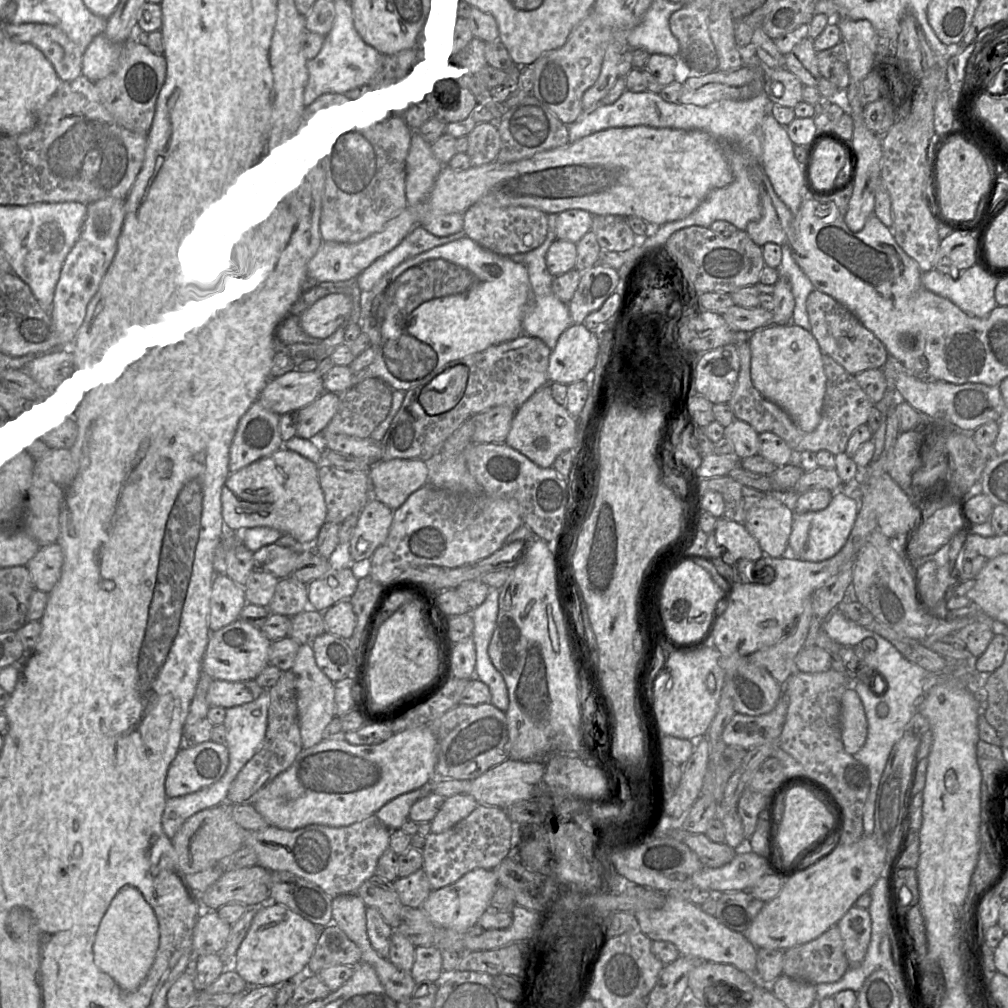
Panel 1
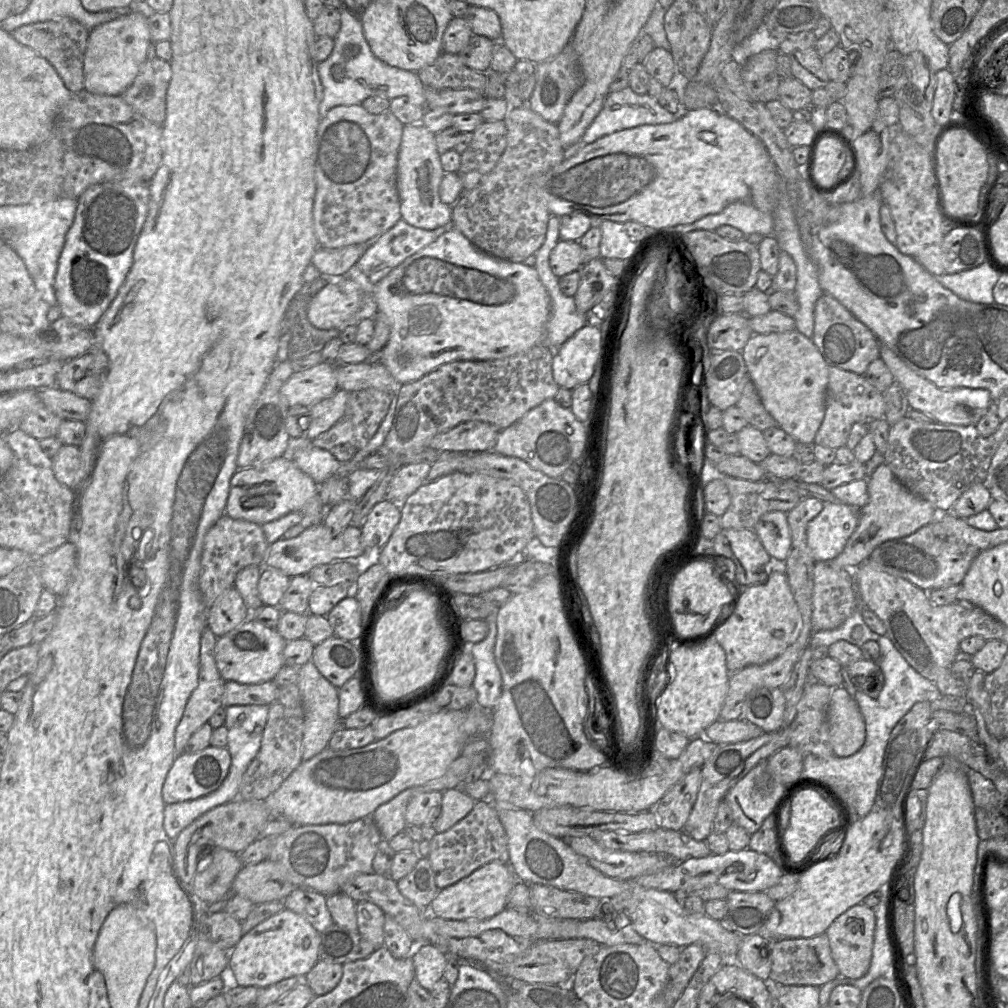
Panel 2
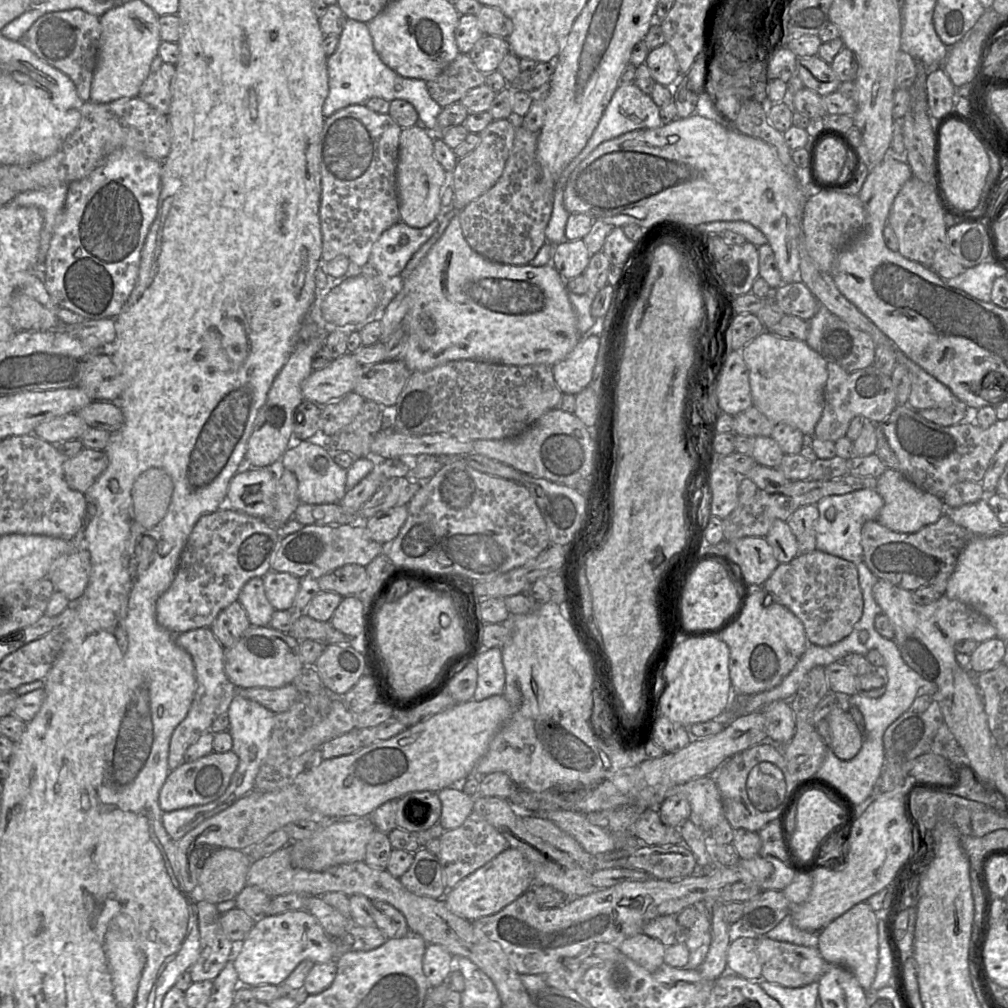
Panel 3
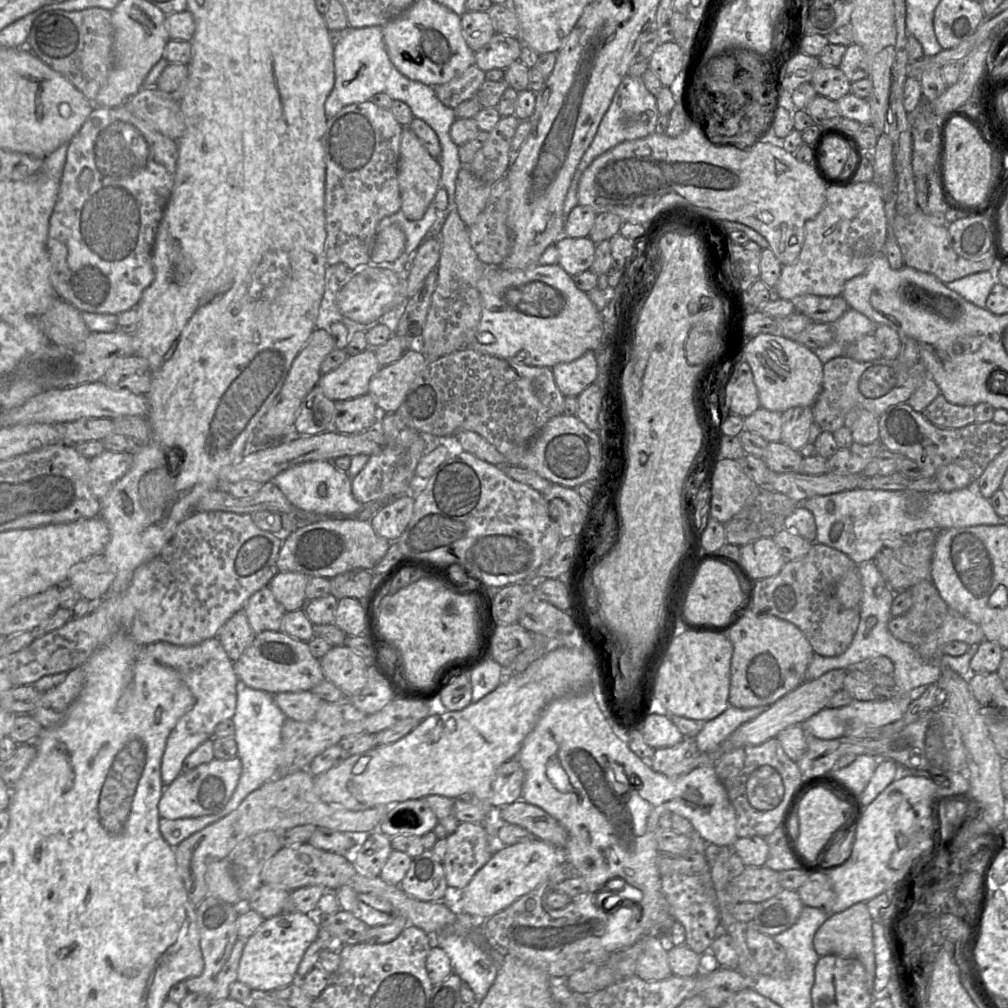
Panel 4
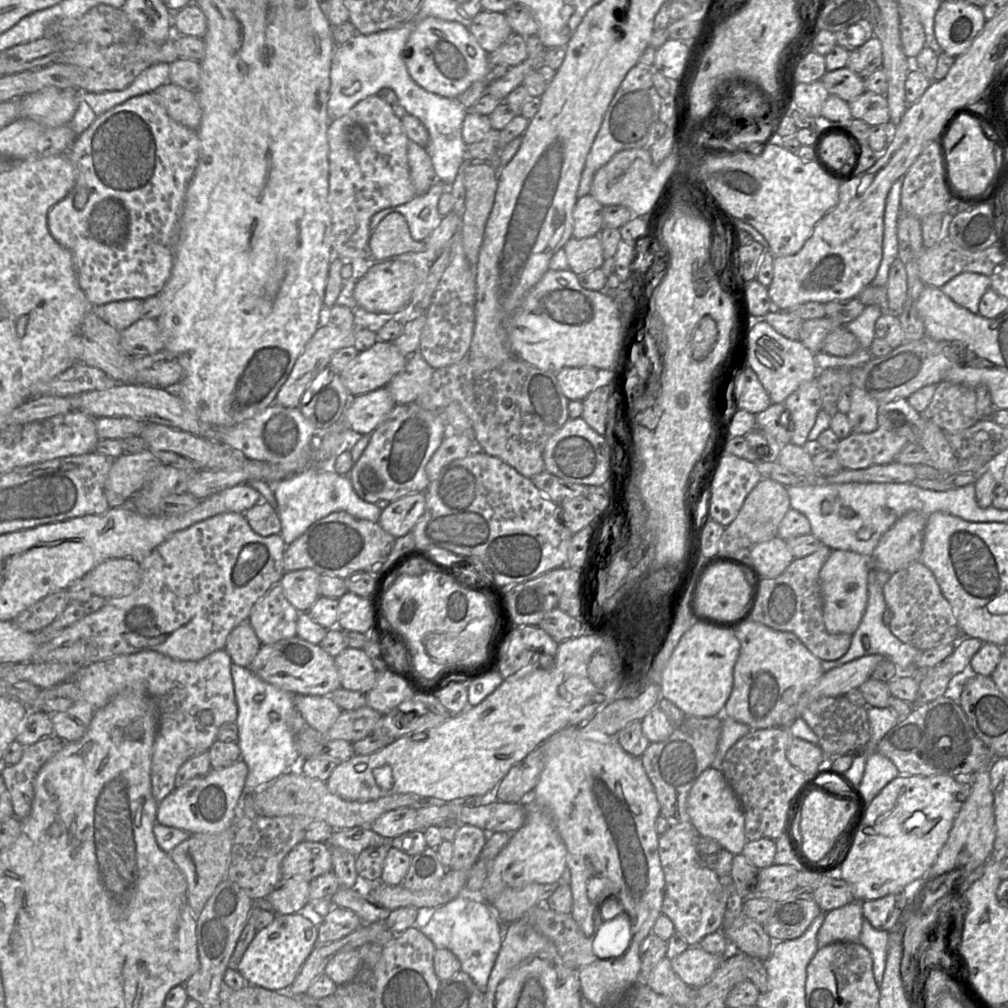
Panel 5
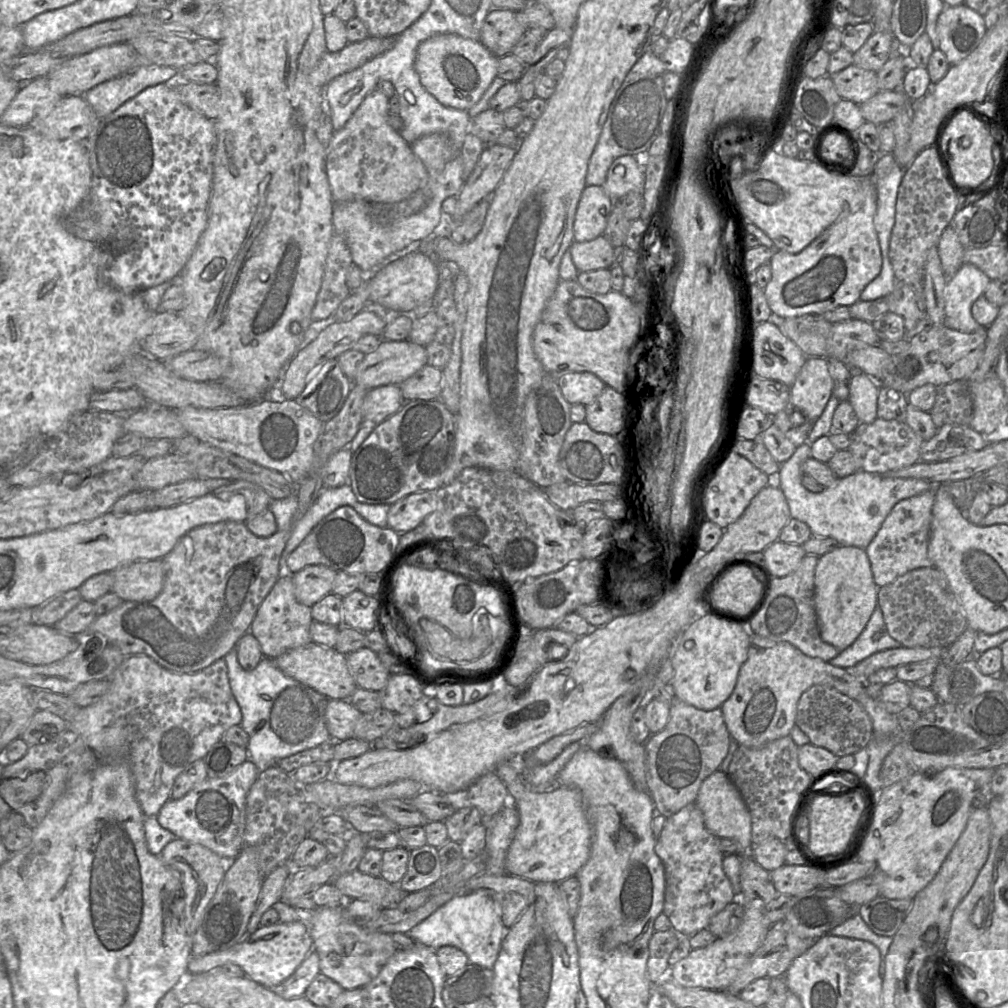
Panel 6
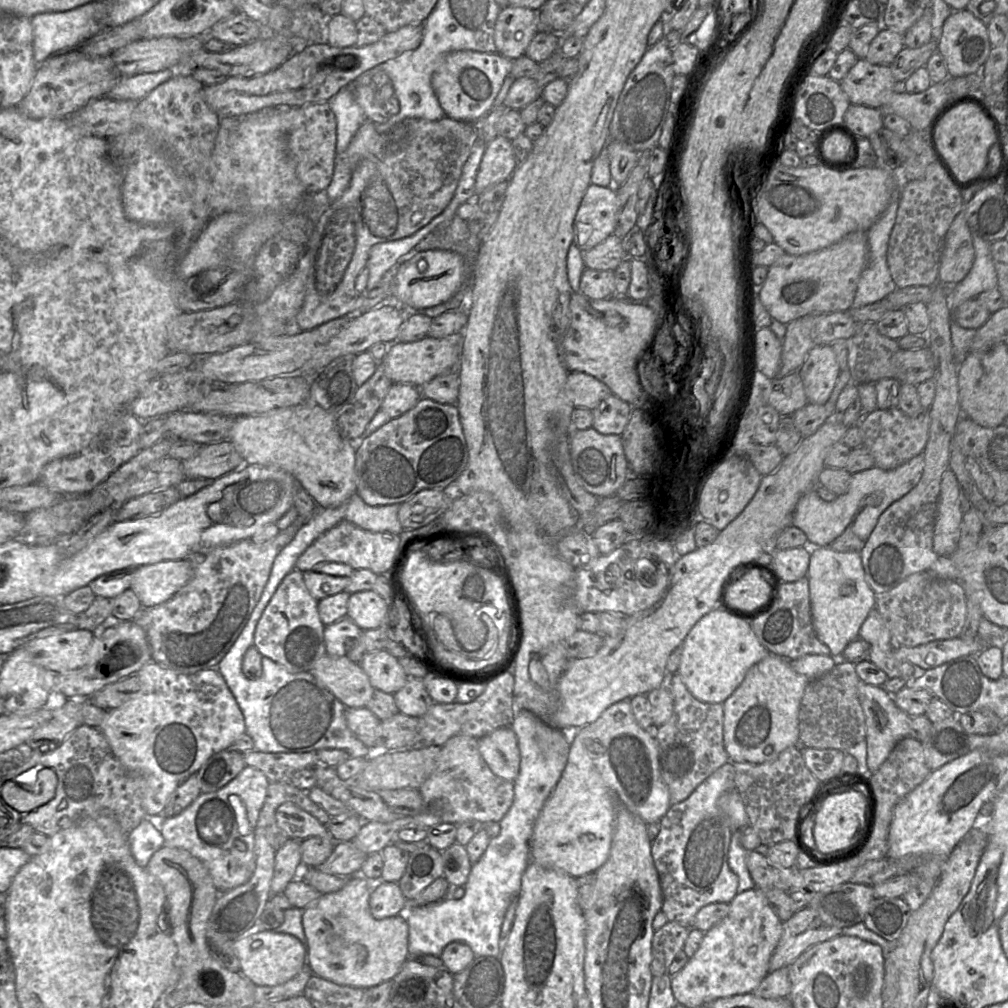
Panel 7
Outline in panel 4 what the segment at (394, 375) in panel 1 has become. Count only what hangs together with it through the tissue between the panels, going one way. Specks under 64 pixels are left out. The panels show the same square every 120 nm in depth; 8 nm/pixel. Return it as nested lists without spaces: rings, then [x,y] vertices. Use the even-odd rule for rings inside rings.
[[[486,265],[477,283],[482,301],[482,313],[468,349],[488,354],[508,362],[530,367],[548,367],[577,360],[587,351],[602,346],[603,321],[601,313],[585,292],[580,291],[561,266],[540,265],[523,270],[503,270],[499,265]]]

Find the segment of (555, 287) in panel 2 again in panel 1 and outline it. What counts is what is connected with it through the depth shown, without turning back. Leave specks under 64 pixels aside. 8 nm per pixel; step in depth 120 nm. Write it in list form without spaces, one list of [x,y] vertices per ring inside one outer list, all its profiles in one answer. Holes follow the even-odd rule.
[[[547,214],[548,226],[545,241],[534,250],[525,254],[524,266],[527,269],[532,287],[532,306],[524,313],[522,319],[523,333],[541,339],[551,351],[555,348],[561,334],[573,323],[568,310],[568,304],[559,300],[552,292],[554,277],[546,266],[546,253],[556,238],[556,220],[558,214]]]

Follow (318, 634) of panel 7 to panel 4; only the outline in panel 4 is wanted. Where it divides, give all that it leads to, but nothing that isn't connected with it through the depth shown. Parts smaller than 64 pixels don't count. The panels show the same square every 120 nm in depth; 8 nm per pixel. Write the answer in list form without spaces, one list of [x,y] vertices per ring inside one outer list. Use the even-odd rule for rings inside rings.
[[[268,586],[252,594],[243,611],[255,635],[265,631],[281,631],[282,619],[286,613]]]

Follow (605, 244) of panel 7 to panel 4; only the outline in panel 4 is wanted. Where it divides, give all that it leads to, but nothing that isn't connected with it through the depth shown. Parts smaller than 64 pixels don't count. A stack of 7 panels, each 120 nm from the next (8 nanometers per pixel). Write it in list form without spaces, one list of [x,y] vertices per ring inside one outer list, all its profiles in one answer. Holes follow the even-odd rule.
[[[563,235],[555,245],[559,252],[558,265],[570,276],[590,270],[595,259],[596,244],[589,237],[569,238]]]

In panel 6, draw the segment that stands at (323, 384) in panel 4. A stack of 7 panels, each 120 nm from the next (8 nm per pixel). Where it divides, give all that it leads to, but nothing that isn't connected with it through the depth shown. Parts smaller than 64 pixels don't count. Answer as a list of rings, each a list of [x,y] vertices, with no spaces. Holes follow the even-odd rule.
[[[382,339],[378,348],[365,354],[352,383],[372,389],[382,385],[400,385],[427,365],[424,346],[409,340]]]

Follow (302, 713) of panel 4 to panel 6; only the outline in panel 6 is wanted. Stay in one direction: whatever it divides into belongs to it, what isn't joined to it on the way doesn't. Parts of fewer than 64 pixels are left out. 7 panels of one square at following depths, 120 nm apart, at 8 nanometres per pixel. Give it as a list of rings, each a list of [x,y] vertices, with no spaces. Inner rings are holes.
[[[329,699],[325,721],[333,741],[343,741],[354,736],[354,729],[362,713],[349,700]]]

